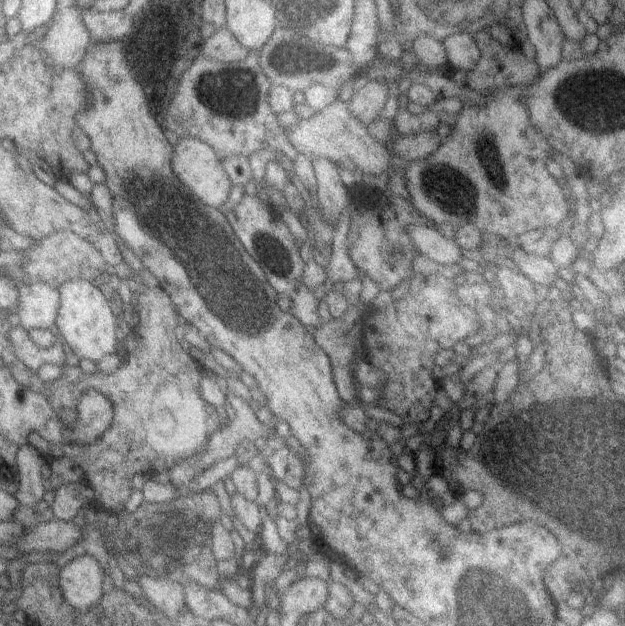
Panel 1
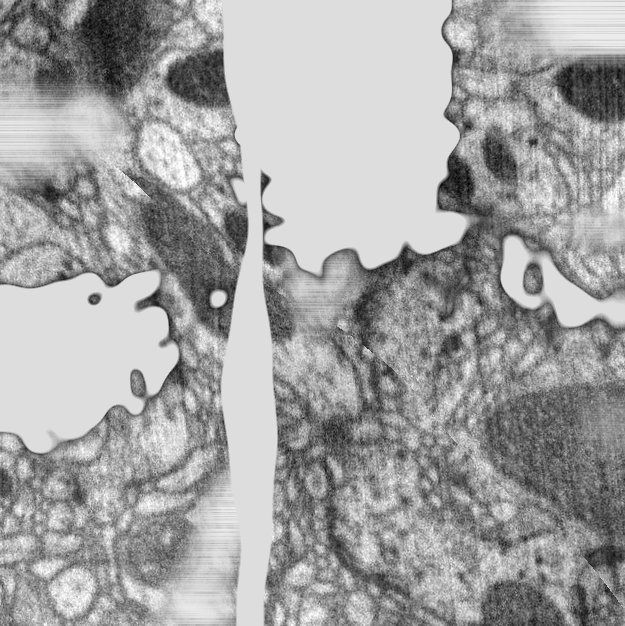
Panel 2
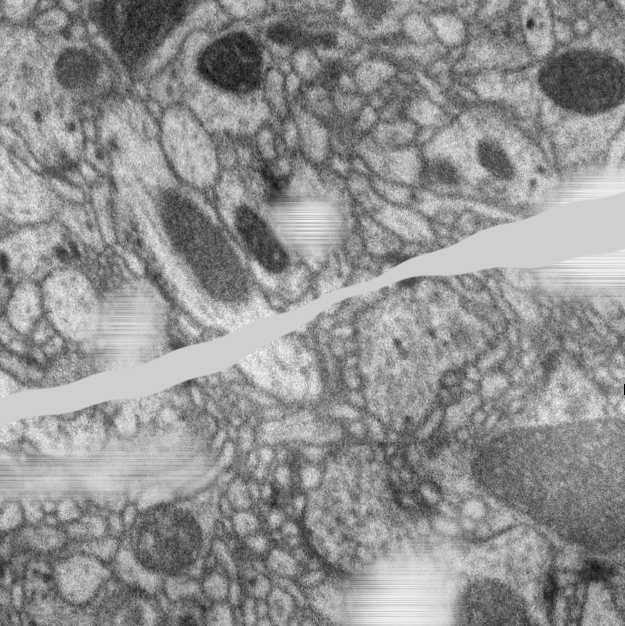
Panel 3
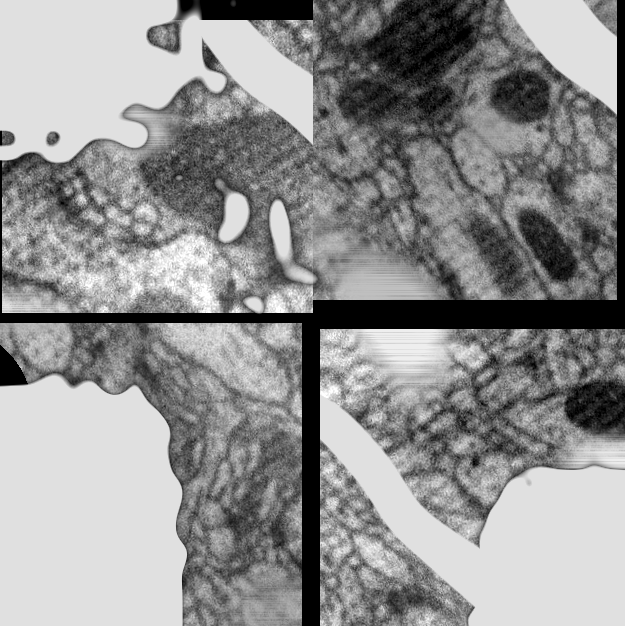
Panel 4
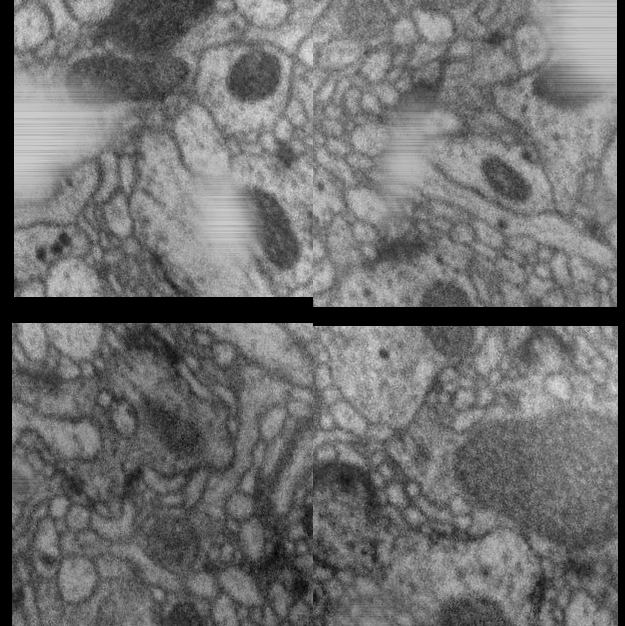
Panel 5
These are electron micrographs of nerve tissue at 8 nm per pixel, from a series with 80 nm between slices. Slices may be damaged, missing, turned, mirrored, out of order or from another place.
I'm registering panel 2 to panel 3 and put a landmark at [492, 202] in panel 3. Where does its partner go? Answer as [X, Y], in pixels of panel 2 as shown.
[496, 206]

